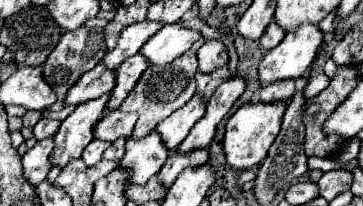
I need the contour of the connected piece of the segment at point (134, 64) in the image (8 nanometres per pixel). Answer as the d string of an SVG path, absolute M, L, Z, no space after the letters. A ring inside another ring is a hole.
M133 55L115 69L115 87L113 87L111 97L107 101L107 107L105 107L107 111L115 111L125 101L125 97L131 93L133 85L137 83L137 77L141 77L141 73L147 67L149 65L145 65L145 57Z

